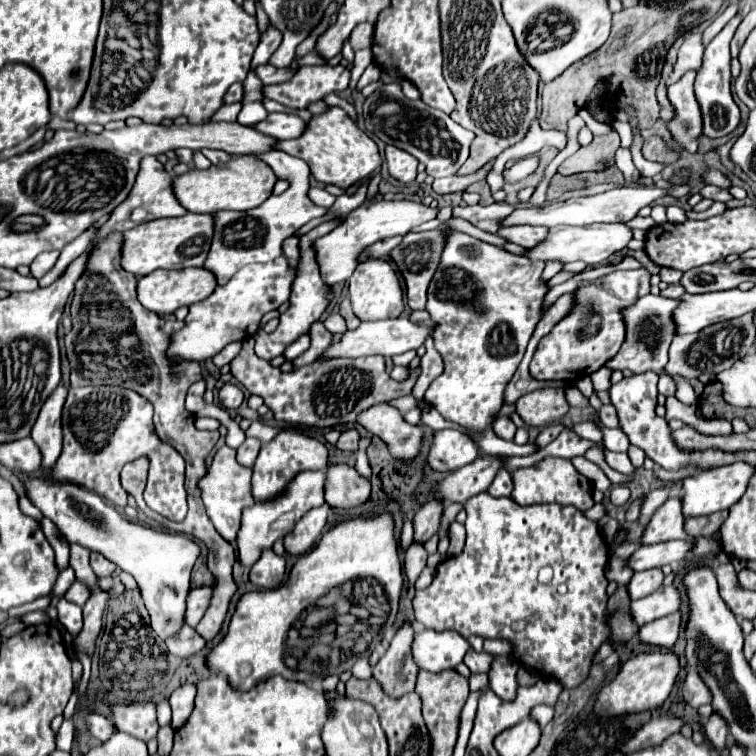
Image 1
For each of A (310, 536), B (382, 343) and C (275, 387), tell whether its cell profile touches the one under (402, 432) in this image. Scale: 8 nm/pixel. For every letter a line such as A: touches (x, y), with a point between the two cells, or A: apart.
A: apart
B: apart
C: touches (370, 407)

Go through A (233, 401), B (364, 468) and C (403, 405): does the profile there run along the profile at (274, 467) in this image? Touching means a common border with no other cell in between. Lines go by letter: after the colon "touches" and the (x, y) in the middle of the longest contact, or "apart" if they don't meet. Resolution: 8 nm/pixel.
A: apart
B: apart
C: apart

